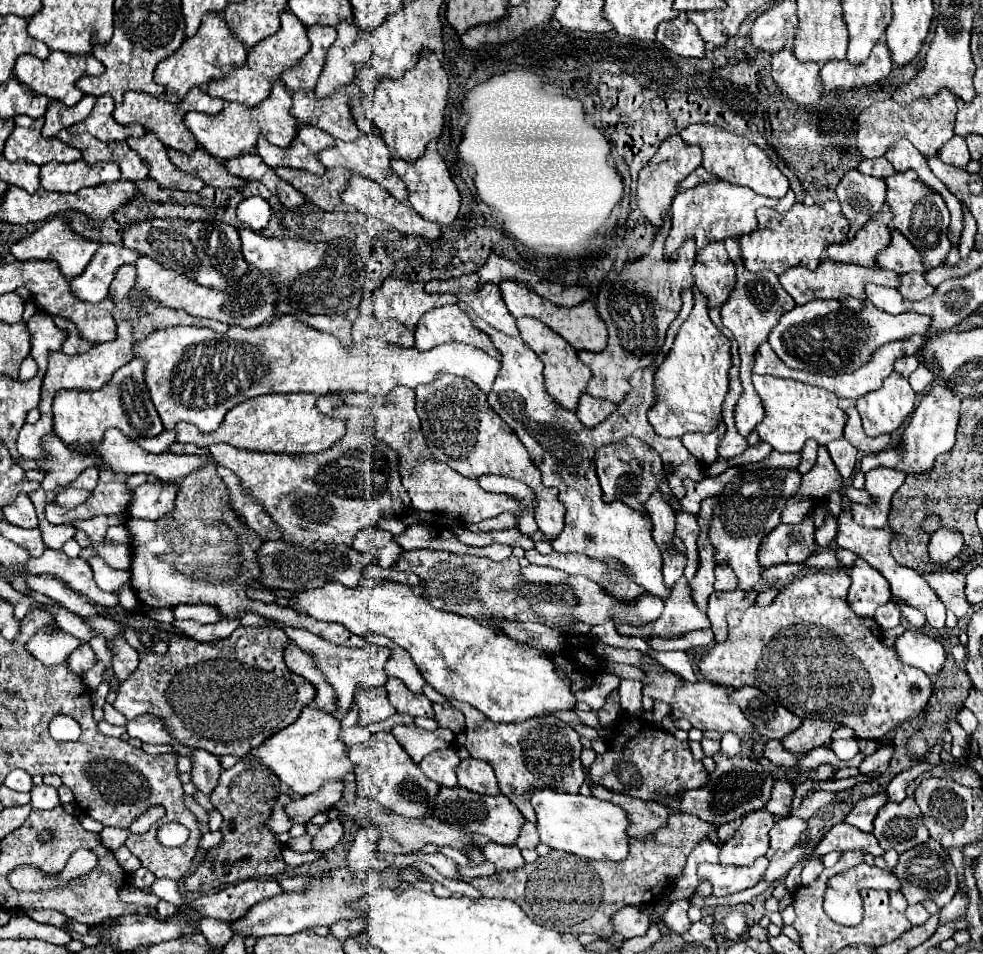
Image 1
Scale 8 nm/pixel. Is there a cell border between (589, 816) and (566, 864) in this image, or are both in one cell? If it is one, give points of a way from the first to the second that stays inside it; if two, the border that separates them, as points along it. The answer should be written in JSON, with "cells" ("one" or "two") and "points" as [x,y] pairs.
{"cells":"two","points":[[551,850],[560,850],[561,852],[577,855],[578,857],[585,857],[585,860],[610,860],[612,862]]}

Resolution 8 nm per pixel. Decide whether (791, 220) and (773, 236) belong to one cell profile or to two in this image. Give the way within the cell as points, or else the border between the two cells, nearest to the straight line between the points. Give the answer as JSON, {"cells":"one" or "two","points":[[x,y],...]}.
{"cells":"one","points":[[783,231]]}

